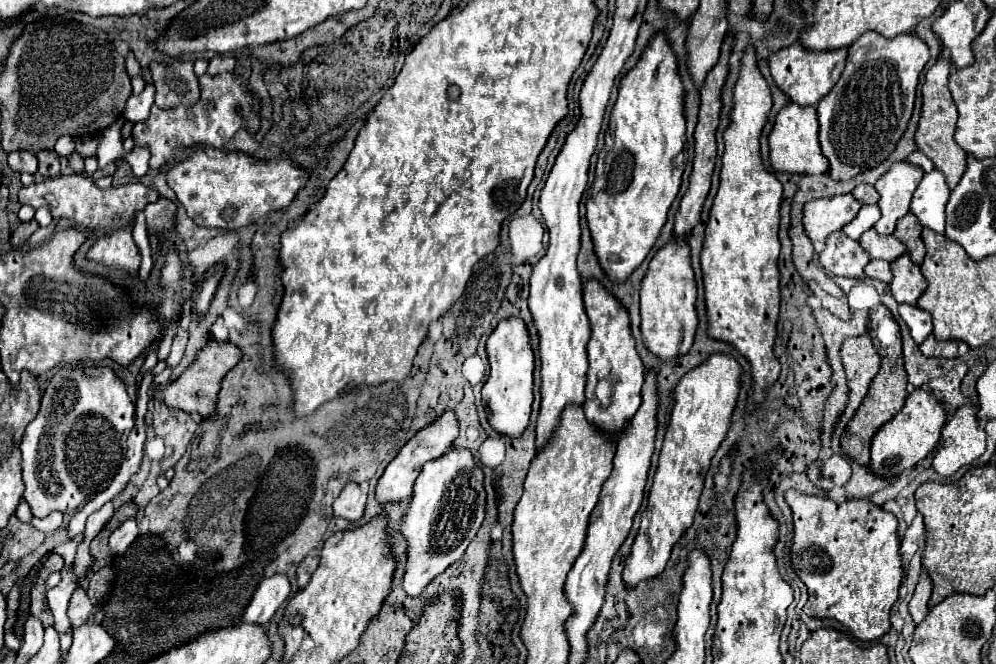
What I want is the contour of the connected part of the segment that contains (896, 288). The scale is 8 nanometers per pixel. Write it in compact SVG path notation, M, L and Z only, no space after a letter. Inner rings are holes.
M903 253L891 263L891 271L895 275L891 281L891 291L897 303L917 305L917 299L927 289L927 281L921 273L921 267L911 261L909 253Z

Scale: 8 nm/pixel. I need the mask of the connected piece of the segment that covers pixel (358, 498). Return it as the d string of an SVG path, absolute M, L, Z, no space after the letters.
M347 483L341 495L333 503L333 517L345 519L349 523L357 523L363 517L367 495L359 489L357 483Z

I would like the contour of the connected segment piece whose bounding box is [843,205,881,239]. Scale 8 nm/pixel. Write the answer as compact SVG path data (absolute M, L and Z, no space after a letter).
M863 205L861 211L859 211L859 215L857 215L857 217L847 225L847 229L843 229L843 231L845 231L847 237L859 239L861 233L865 233L865 231L871 229L871 227L875 227L875 223L879 221L879 217L881 217L879 205Z

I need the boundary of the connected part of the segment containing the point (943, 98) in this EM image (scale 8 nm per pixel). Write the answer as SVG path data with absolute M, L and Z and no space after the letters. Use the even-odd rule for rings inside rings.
M941 57L925 75L923 113L919 119L919 129L915 133L915 143L917 143L919 151L923 151L935 163L935 167L947 177L947 185L951 185L951 189L953 189L959 183L961 175L965 173L967 153L953 139L955 123L957 123L957 107L955 107L955 101L953 101L949 85L947 85L947 77L949 77L951 69L953 69L951 61L947 61L947 57Z

